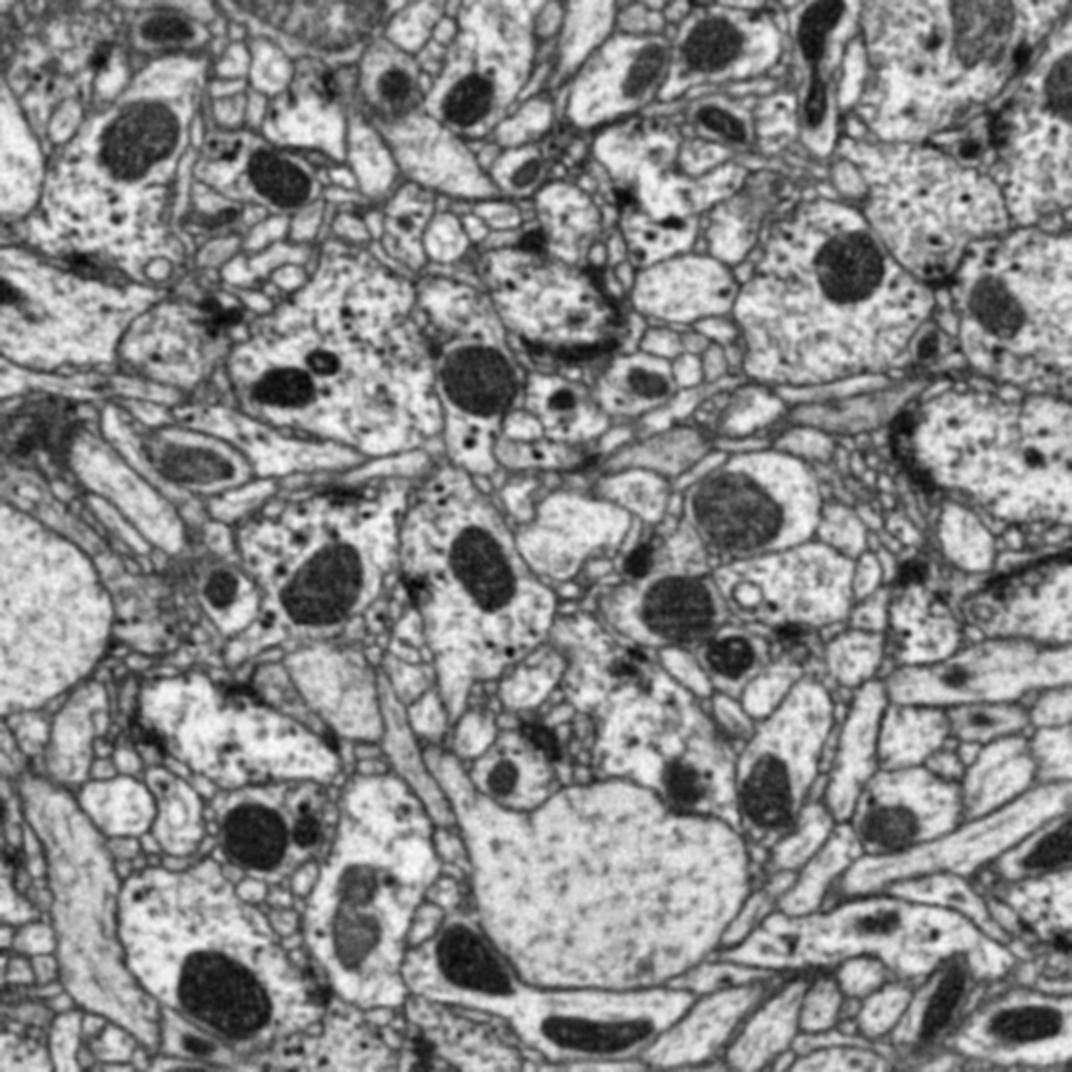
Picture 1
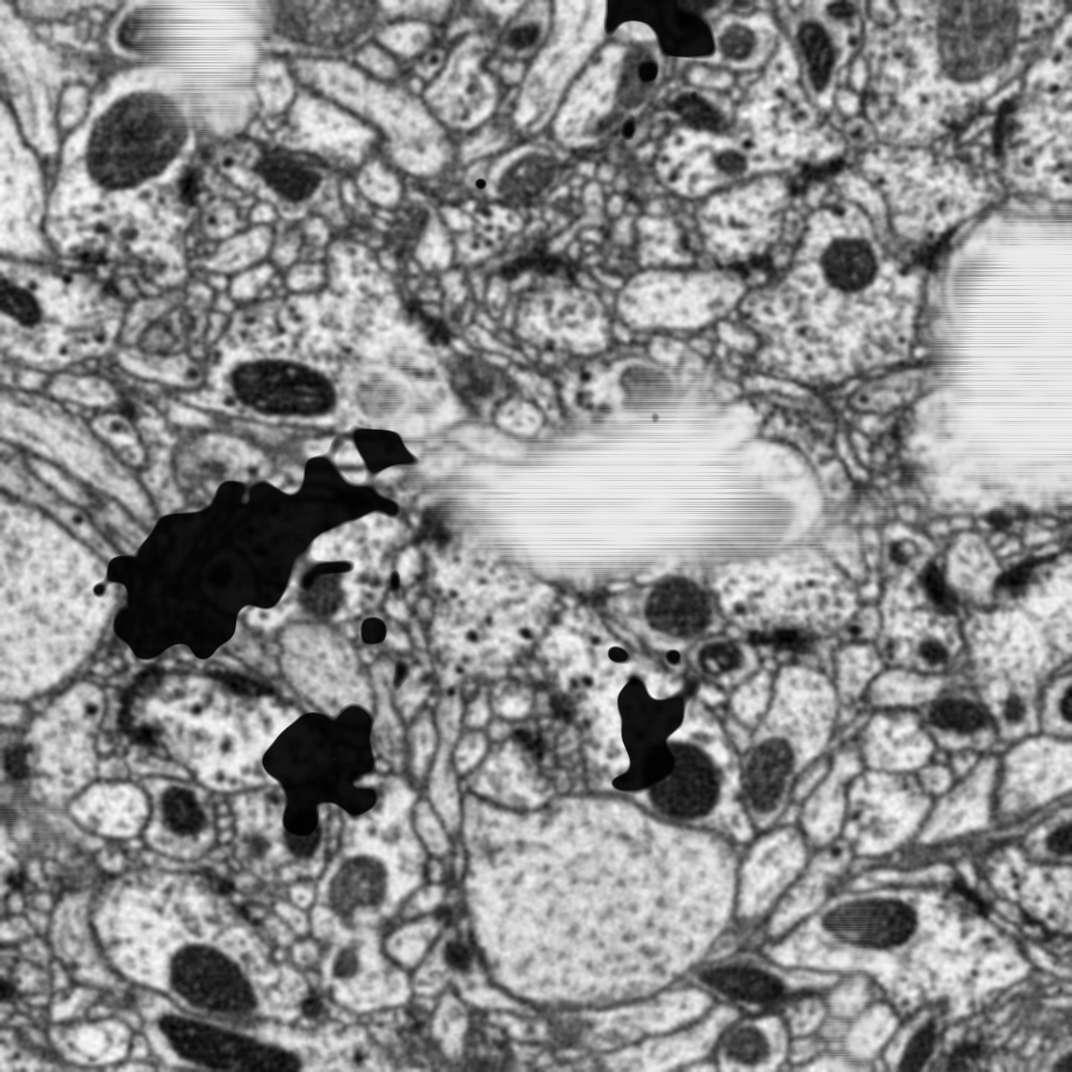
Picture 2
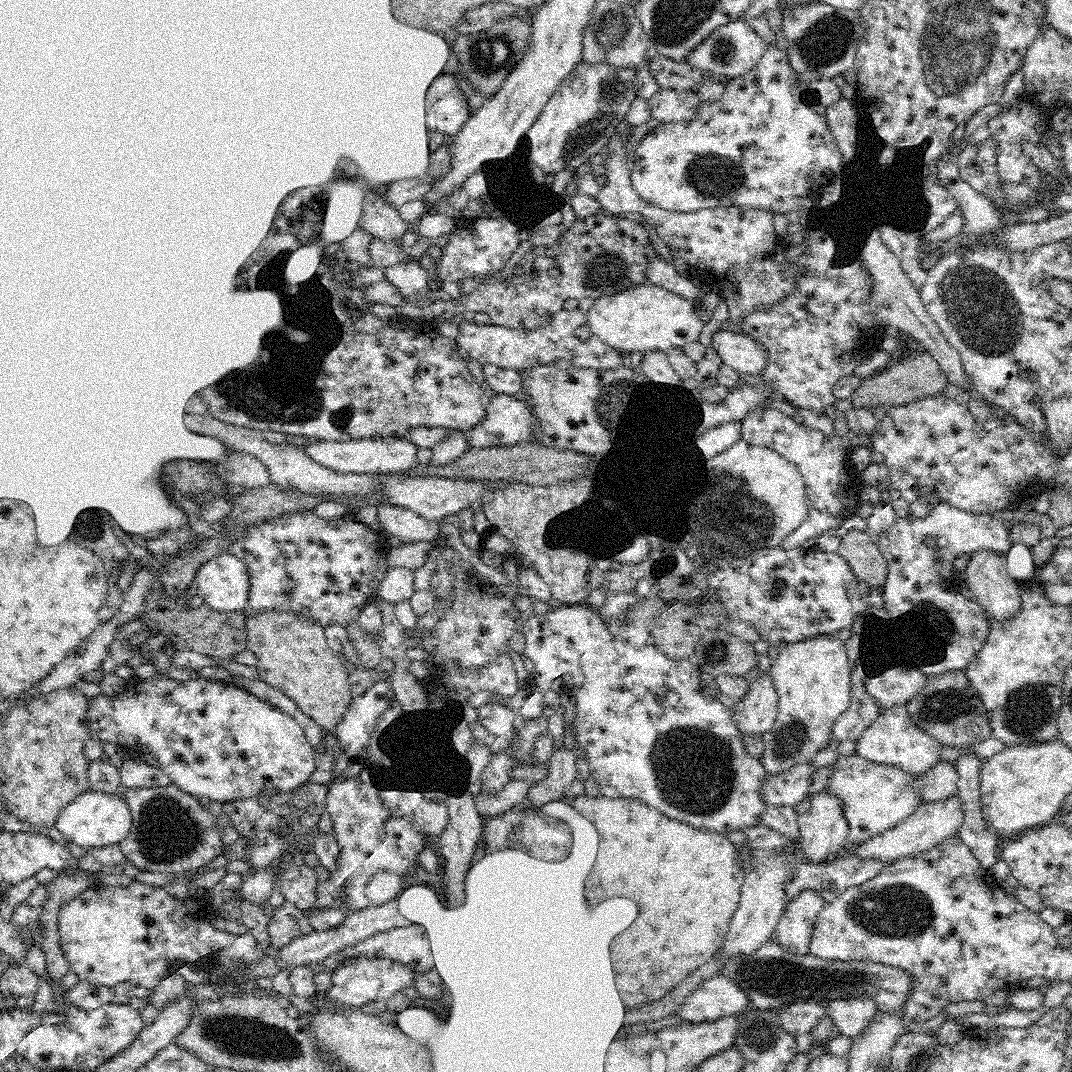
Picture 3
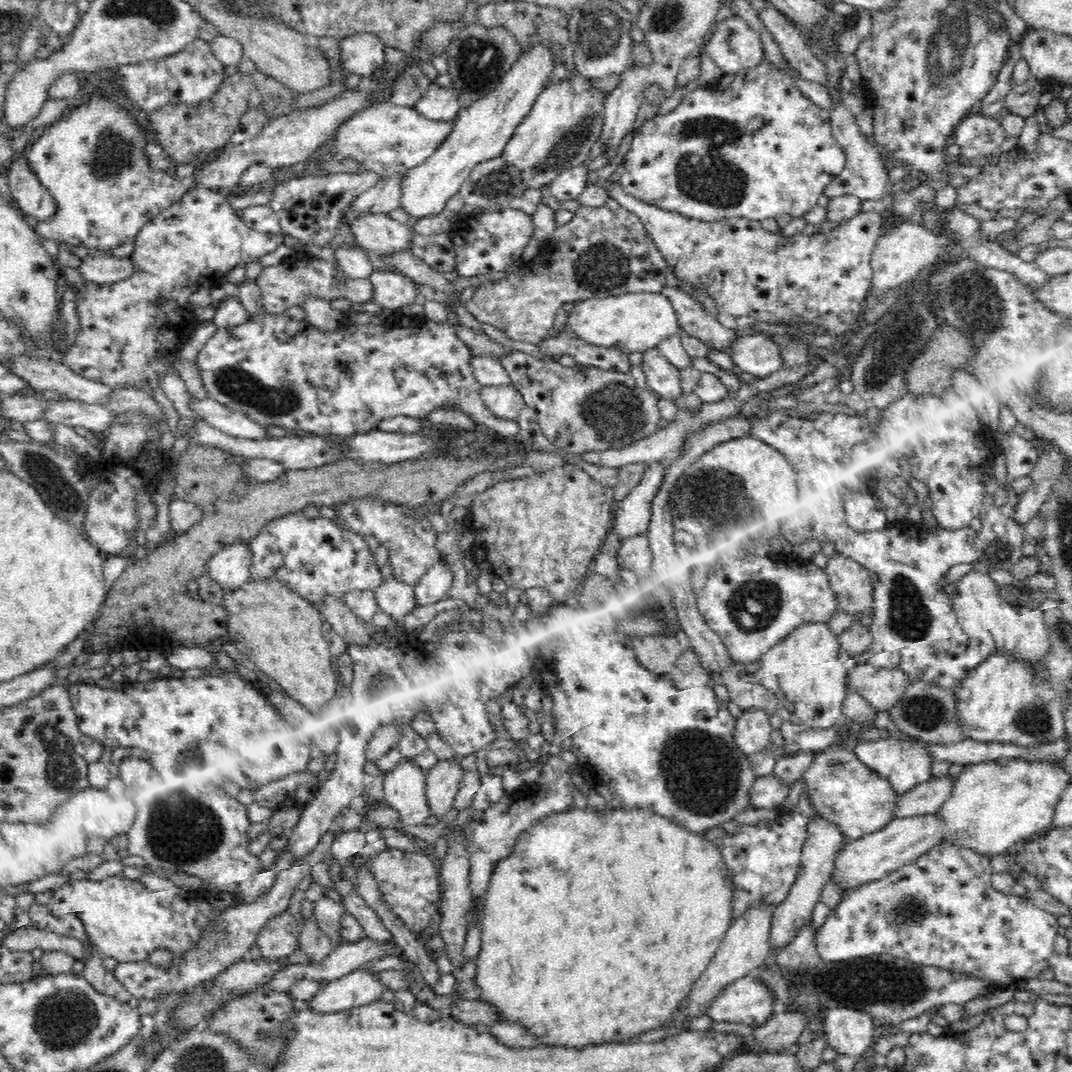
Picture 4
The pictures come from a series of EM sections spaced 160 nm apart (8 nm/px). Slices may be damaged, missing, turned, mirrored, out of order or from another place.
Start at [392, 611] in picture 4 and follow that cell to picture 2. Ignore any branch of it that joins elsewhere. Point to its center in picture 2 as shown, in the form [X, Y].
[410, 567]

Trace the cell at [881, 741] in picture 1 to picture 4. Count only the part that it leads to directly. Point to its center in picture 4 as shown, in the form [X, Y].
[903, 763]

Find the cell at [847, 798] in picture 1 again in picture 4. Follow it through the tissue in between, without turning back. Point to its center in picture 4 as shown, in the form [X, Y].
[819, 852]

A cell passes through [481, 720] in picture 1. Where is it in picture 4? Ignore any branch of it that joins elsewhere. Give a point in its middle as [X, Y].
[443, 783]

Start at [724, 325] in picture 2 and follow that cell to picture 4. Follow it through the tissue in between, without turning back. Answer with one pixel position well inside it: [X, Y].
[758, 355]

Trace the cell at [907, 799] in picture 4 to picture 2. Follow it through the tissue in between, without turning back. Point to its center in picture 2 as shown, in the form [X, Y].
[935, 779]

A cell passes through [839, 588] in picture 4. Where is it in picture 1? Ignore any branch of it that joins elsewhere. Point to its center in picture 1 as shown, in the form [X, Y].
[841, 528]

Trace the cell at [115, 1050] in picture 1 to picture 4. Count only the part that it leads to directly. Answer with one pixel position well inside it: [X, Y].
[52, 1025]

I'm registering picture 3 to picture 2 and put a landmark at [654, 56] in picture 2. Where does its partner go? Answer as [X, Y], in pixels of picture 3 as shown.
[640, 65]

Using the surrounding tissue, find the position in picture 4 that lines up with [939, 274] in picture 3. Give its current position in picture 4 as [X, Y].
[935, 273]

